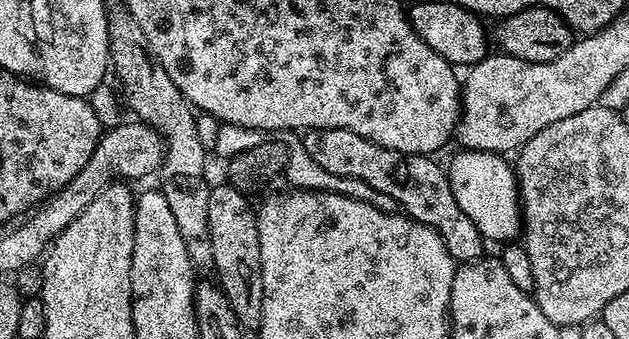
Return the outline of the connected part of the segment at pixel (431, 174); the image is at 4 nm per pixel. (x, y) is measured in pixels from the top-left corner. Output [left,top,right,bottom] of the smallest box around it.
[370,150,485,263]

